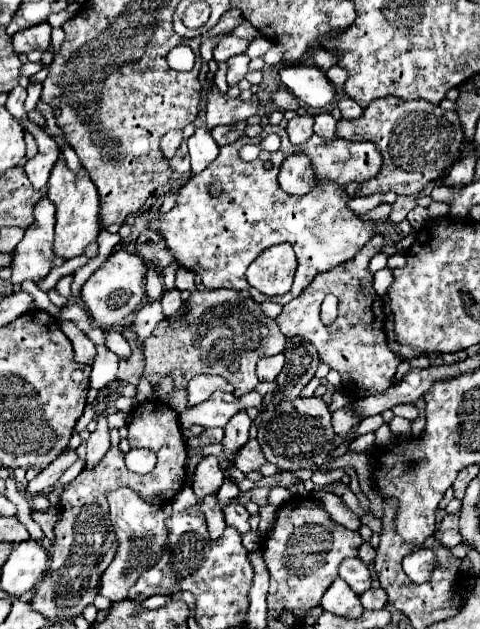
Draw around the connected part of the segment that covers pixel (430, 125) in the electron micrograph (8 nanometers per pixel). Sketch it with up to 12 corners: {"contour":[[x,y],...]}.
{"contour":[[378,98],[338,138],[372,140],[382,172],[352,196],[418,194],[458,158],[454,110]]}

